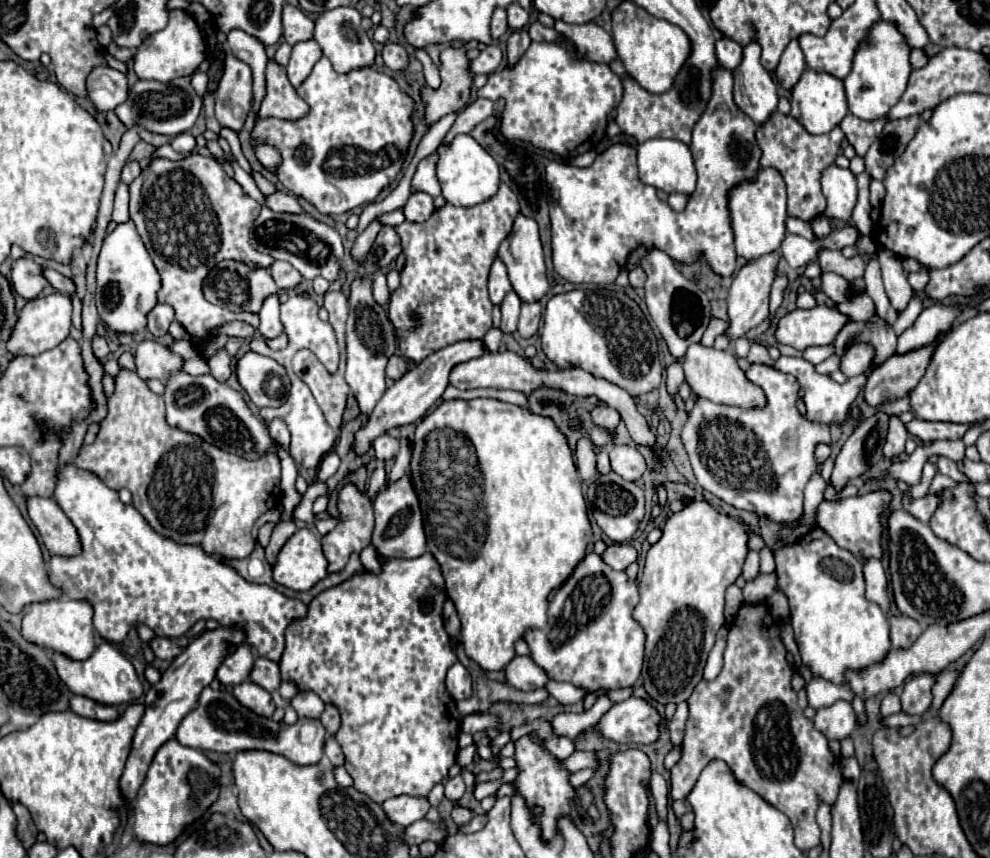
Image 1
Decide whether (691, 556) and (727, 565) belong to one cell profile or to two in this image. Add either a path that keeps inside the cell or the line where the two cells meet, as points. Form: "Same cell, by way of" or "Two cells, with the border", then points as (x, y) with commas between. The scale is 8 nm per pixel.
Same cell, by way of (708, 568)

